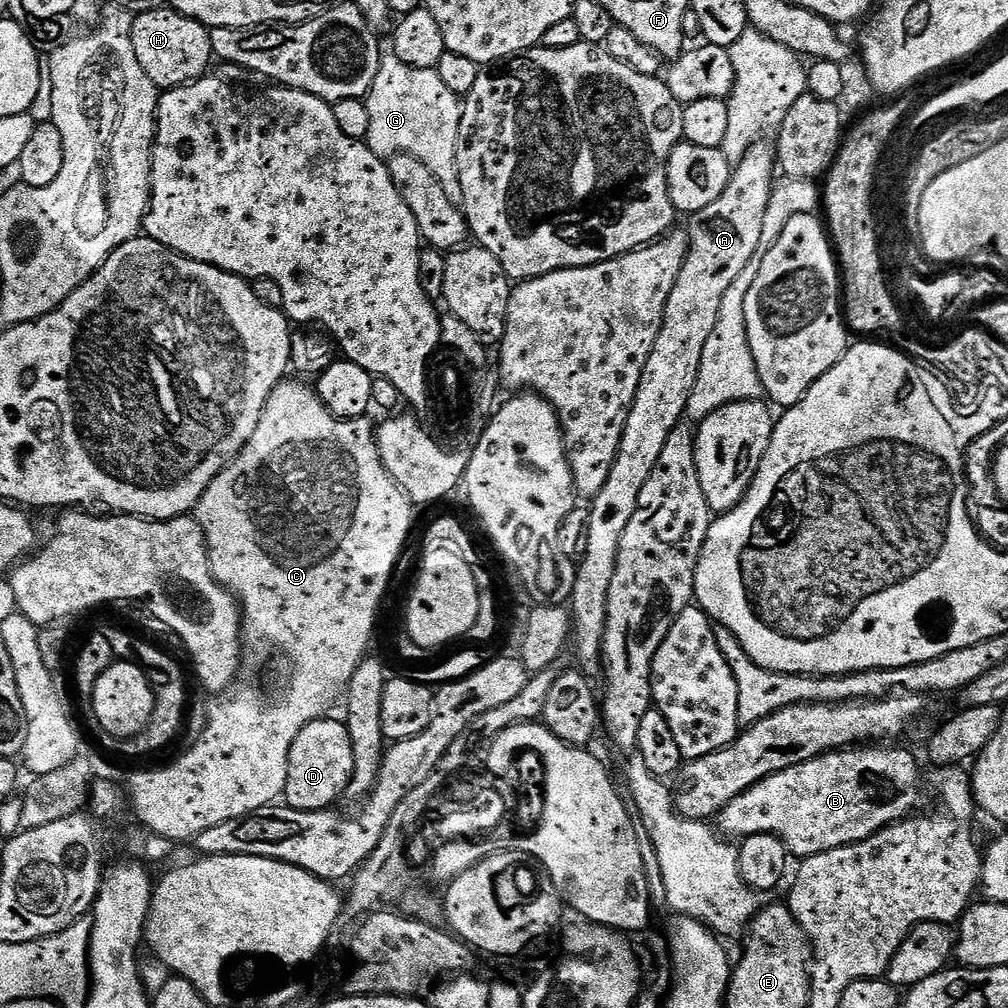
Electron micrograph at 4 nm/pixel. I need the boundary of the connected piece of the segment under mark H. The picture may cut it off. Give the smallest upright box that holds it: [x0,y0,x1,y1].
[132,6,214,90]

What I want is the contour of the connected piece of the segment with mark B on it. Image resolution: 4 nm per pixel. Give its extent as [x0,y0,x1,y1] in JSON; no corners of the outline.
[718,746,924,858]

